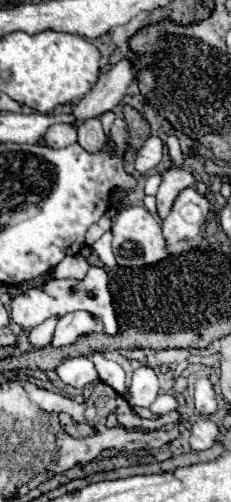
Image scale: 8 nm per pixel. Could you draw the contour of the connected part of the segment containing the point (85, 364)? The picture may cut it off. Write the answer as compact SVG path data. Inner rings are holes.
M77 356L77 358L69 358L65 362L61 362L57 368L55 368L57 376L63 380L63 384L67 386L73 386L73 388L83 388L91 382L95 382L99 376L97 376L97 370L93 366L93 362L87 358L87 356Z

